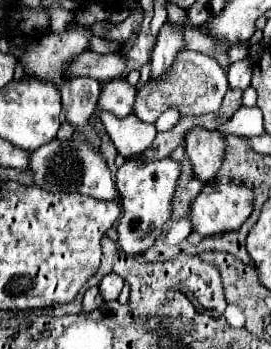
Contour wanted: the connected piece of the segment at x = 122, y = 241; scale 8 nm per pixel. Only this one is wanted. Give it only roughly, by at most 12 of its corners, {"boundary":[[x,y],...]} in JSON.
{"boundary":[[127,158],[117,244],[143,254],[171,216],[179,164]]}

